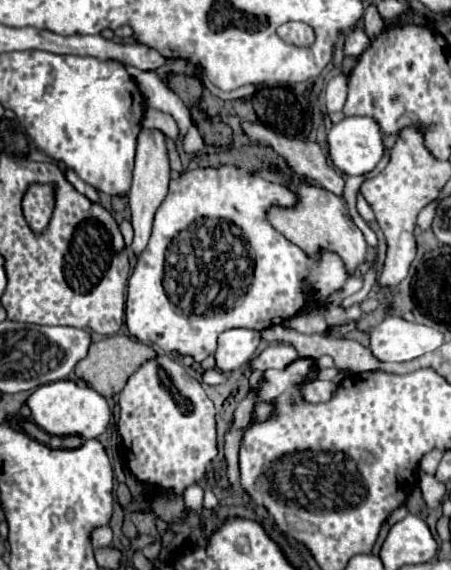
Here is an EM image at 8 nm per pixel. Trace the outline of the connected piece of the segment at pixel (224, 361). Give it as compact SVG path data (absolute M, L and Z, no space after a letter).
M247 328L225 330L219 336L219 346L215 352L219 370L229 372L245 366L253 358L259 342L261 342L259 330L247 330Z

